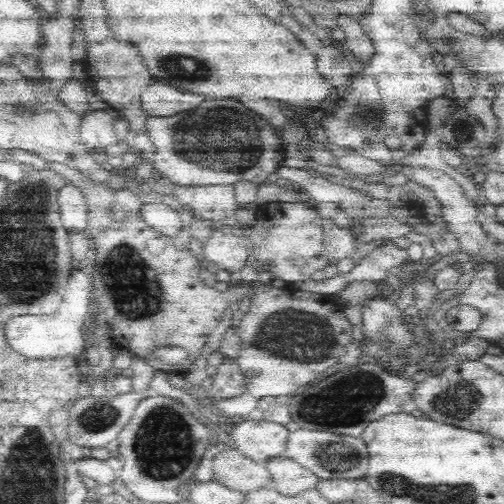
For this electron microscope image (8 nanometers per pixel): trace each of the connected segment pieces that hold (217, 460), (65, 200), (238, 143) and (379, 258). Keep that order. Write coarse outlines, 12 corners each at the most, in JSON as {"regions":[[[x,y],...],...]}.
{"regions":[[[233,447],[214,456],[214,481],[244,494],[271,486],[264,463]],[[76,186],[58,190],[61,224],[85,231],[87,202]],[[238,100],[149,115],[153,172],[265,185],[281,129]],[[385,241],[350,276],[329,280],[334,292],[354,281],[389,279],[390,268],[409,264],[407,249]]]}

